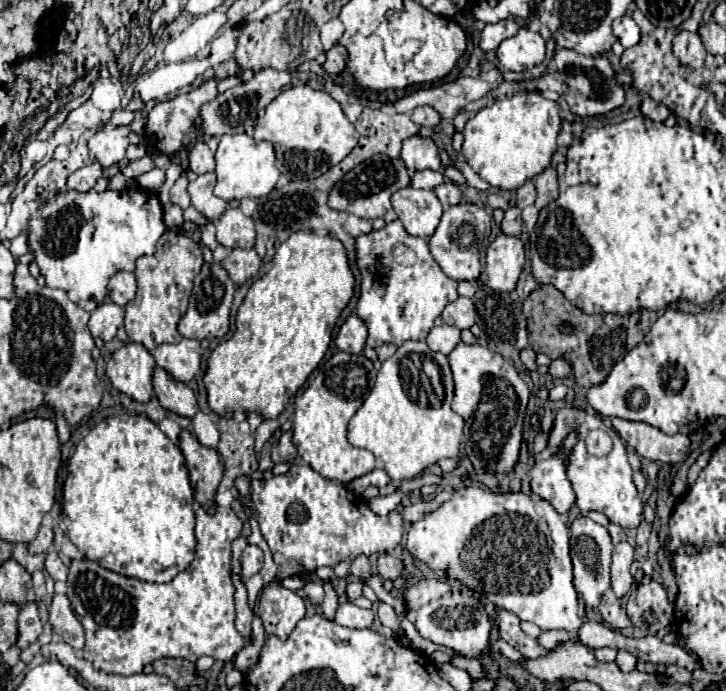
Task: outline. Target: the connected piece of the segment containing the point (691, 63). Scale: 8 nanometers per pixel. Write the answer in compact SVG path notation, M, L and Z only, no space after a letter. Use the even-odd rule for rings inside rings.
M681 30L675 38L673 38L673 54L681 60L683 66L689 68L701 68L705 62L705 48L701 44L701 38L697 32L687 32Z

